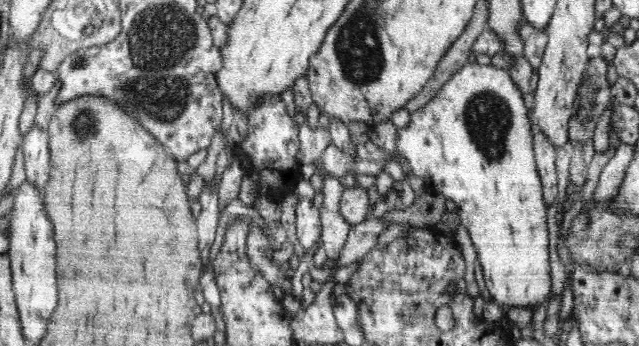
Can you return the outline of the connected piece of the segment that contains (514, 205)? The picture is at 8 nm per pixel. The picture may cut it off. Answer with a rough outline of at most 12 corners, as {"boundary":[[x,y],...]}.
{"boundary":[[466,63],[397,129],[504,312],[551,292],[523,94]]}

